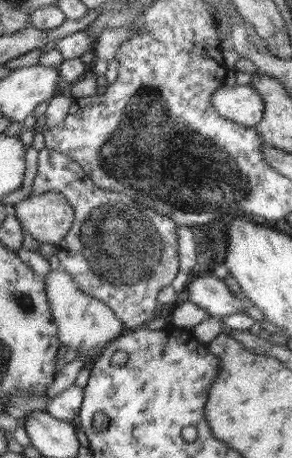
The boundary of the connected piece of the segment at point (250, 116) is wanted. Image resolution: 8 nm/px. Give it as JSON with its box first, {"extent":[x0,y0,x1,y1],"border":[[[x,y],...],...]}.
{"extent":[212,84,264,128],"border":[[[224,84],[212,95],[212,104],[220,116],[249,128],[256,128],[264,119],[264,100],[252,84]]]}

